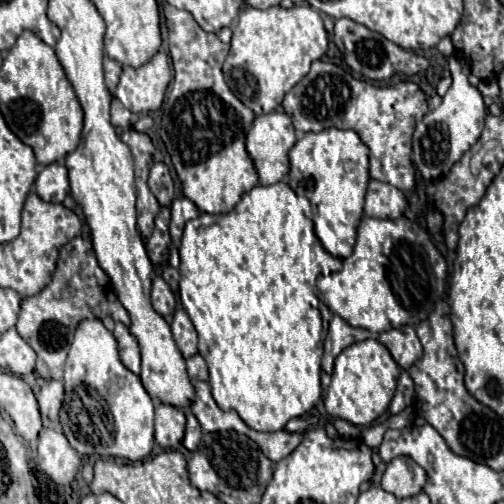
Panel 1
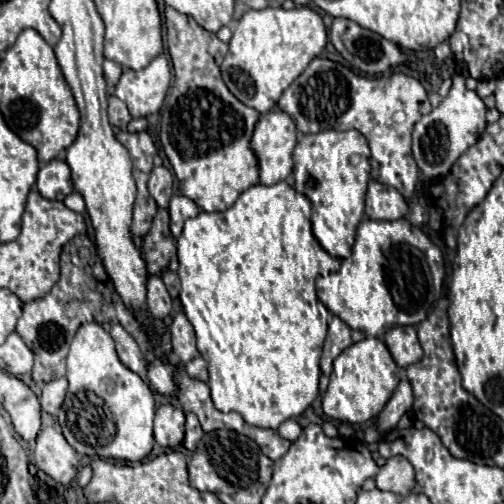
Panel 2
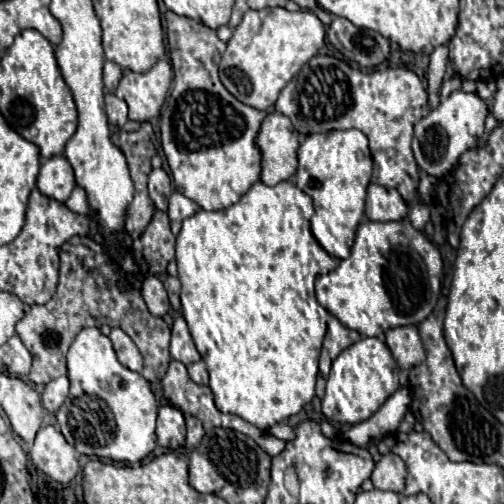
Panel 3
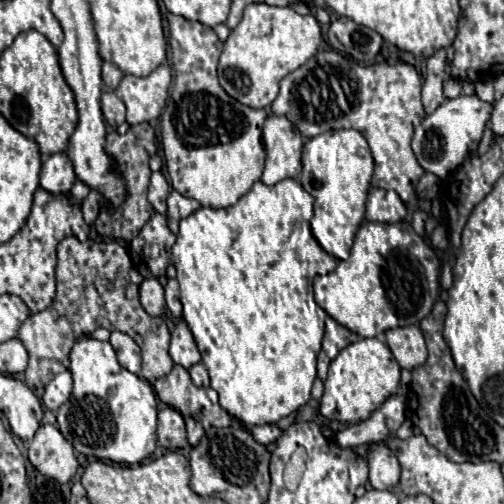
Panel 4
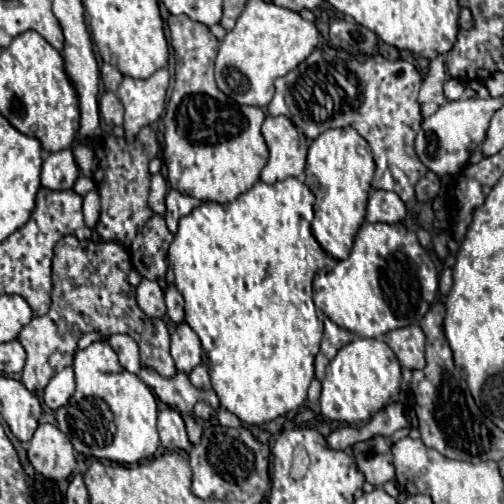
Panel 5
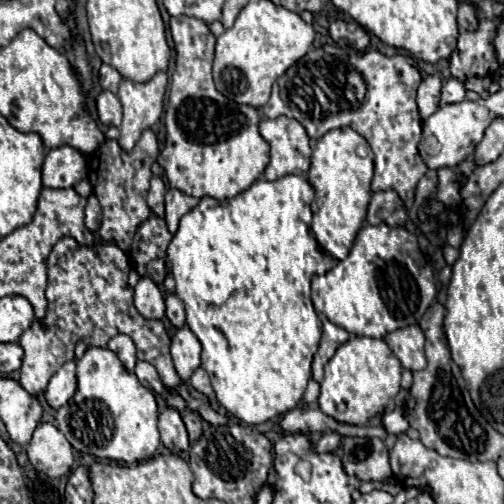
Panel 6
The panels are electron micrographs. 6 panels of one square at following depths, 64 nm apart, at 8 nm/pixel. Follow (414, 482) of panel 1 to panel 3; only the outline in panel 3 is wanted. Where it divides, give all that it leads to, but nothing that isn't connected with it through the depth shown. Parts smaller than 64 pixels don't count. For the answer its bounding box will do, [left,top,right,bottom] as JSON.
[372,452,404,492]

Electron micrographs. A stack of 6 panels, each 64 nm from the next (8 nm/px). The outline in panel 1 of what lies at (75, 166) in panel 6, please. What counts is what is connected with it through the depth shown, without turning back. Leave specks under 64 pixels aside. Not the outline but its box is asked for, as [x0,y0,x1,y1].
[36,162,70,202]

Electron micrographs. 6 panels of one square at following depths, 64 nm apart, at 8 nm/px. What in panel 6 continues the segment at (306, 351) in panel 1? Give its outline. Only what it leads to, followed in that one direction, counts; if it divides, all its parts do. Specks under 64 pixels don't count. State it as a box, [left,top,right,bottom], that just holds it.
[168,174,336,424]

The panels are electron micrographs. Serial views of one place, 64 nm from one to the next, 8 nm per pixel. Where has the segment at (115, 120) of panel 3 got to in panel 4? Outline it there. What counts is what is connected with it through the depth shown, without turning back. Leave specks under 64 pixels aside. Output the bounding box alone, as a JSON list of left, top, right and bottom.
[102,92,126,126]

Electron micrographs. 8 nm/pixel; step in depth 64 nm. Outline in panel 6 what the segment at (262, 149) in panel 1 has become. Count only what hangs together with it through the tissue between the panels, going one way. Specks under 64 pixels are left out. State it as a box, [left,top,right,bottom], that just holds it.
[260,116,312,180]

